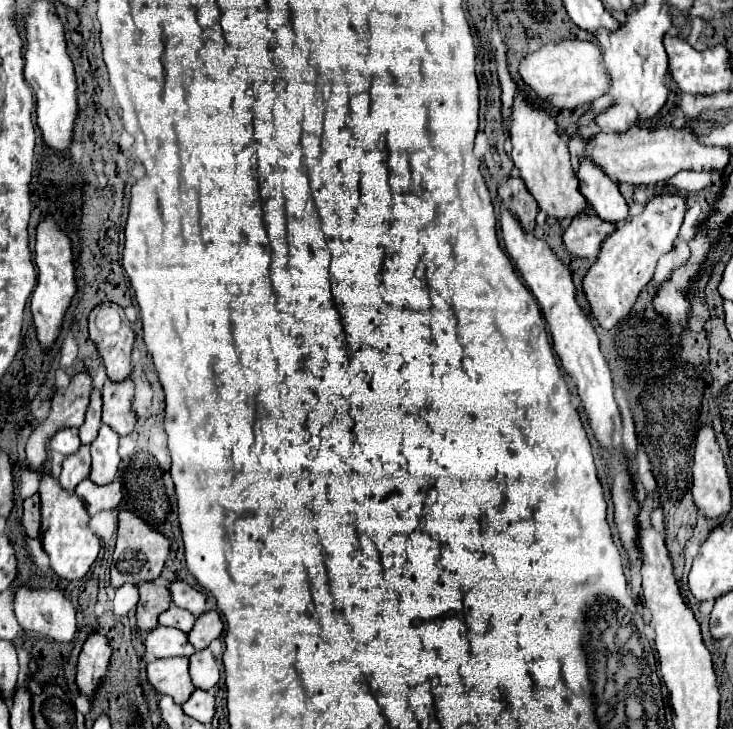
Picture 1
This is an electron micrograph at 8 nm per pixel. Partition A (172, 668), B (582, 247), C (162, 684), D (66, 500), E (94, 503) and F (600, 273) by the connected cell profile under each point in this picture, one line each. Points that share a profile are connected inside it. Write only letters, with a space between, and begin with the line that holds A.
A C
B
D
E
F

